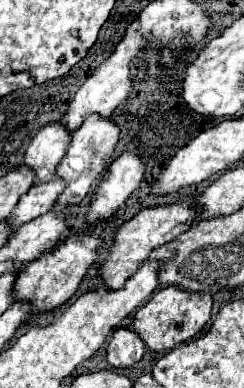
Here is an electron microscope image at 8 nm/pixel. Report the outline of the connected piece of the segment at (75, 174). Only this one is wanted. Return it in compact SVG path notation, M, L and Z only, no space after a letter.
M92 115L88 117L82 127L78 127L74 133L72 133L72 145L68 149L68 153L64 155L64 159L60 161L56 173L66 181L66 189L64 193L58 197L58 205L56 209L62 211L66 205L74 205L74 203L80 203L90 185L94 183L94 179L112 163L112 155L114 155L114 147L120 139L120 129L114 121L110 119L104 119L100 115Z

